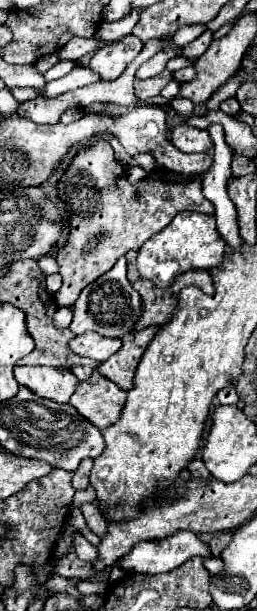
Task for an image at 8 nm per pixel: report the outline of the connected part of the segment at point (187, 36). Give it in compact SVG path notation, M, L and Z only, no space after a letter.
M201 24L201 26L185 26L185 28L179 28L179 30L175 32L175 36L173 36L173 42L175 42L177 46L185 46L185 44L193 42L195 38L199 38L205 30L207 30L205 24Z

